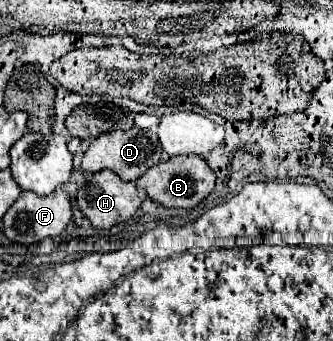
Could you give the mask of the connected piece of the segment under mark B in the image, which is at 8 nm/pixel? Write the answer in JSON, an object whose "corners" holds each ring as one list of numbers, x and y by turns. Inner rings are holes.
{"corners":[[173,156,149,168,139,180,137,186,147,192,147,198,165,206,165,208,195,208,203,198,207,198,215,188,215,174,201,156]]}

